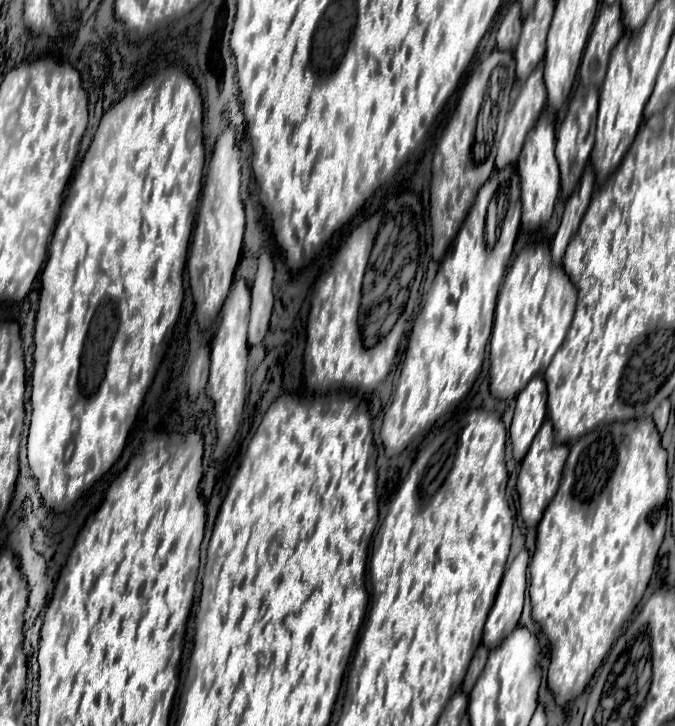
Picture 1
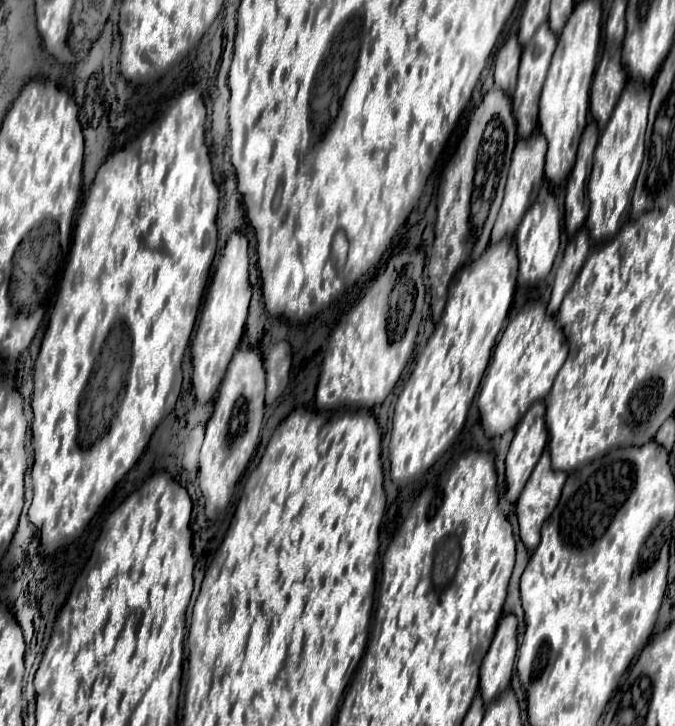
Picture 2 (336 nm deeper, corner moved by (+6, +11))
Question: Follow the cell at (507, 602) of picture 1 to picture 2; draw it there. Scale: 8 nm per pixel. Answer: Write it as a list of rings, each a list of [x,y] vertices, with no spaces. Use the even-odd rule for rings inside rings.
[[[505,613],[499,621],[491,647],[481,665],[479,691],[489,705],[501,691],[507,689],[511,681],[511,669],[517,651],[517,619],[513,613]]]

